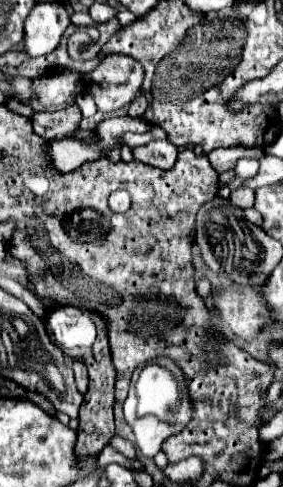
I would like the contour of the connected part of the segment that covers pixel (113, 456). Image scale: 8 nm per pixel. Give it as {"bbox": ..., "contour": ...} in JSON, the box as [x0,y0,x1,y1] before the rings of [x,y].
{"bbox":[99,445,145,469],"contour":[[[107,445],[107,447],[99,453],[99,467],[107,467],[109,463],[119,463],[119,465],[123,465],[123,467],[127,467],[127,469],[145,469],[139,459],[137,459],[137,463],[135,463],[135,461],[129,461],[129,459],[125,459],[119,451],[115,451],[113,447]]]}

